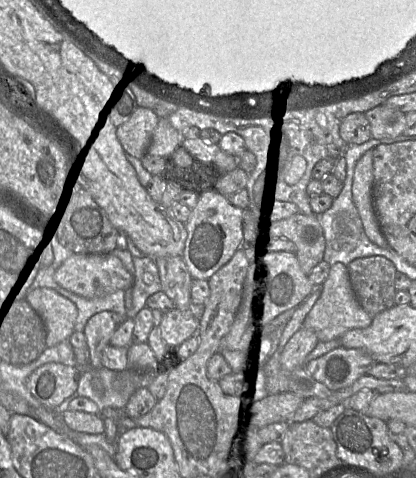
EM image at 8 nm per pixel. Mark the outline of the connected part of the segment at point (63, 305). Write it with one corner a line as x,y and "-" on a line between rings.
42,288
27,298
27,304
35,307
45,322
47,347
68,342
75,331
78,315
77,307
71,300
57,290

